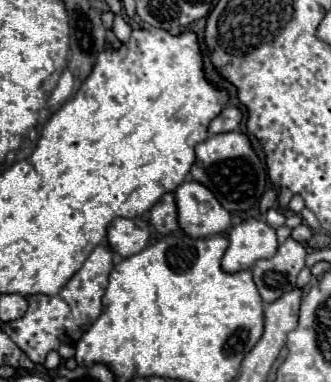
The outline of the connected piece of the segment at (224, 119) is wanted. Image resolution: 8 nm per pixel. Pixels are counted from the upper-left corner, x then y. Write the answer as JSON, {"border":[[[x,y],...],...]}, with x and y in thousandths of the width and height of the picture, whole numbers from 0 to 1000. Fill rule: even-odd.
{"border":[[[683,277],[628,330],[634,351],[665,351],[665,346],[701,346],[725,330],[731,319],[731,293],[719,277]]]}

